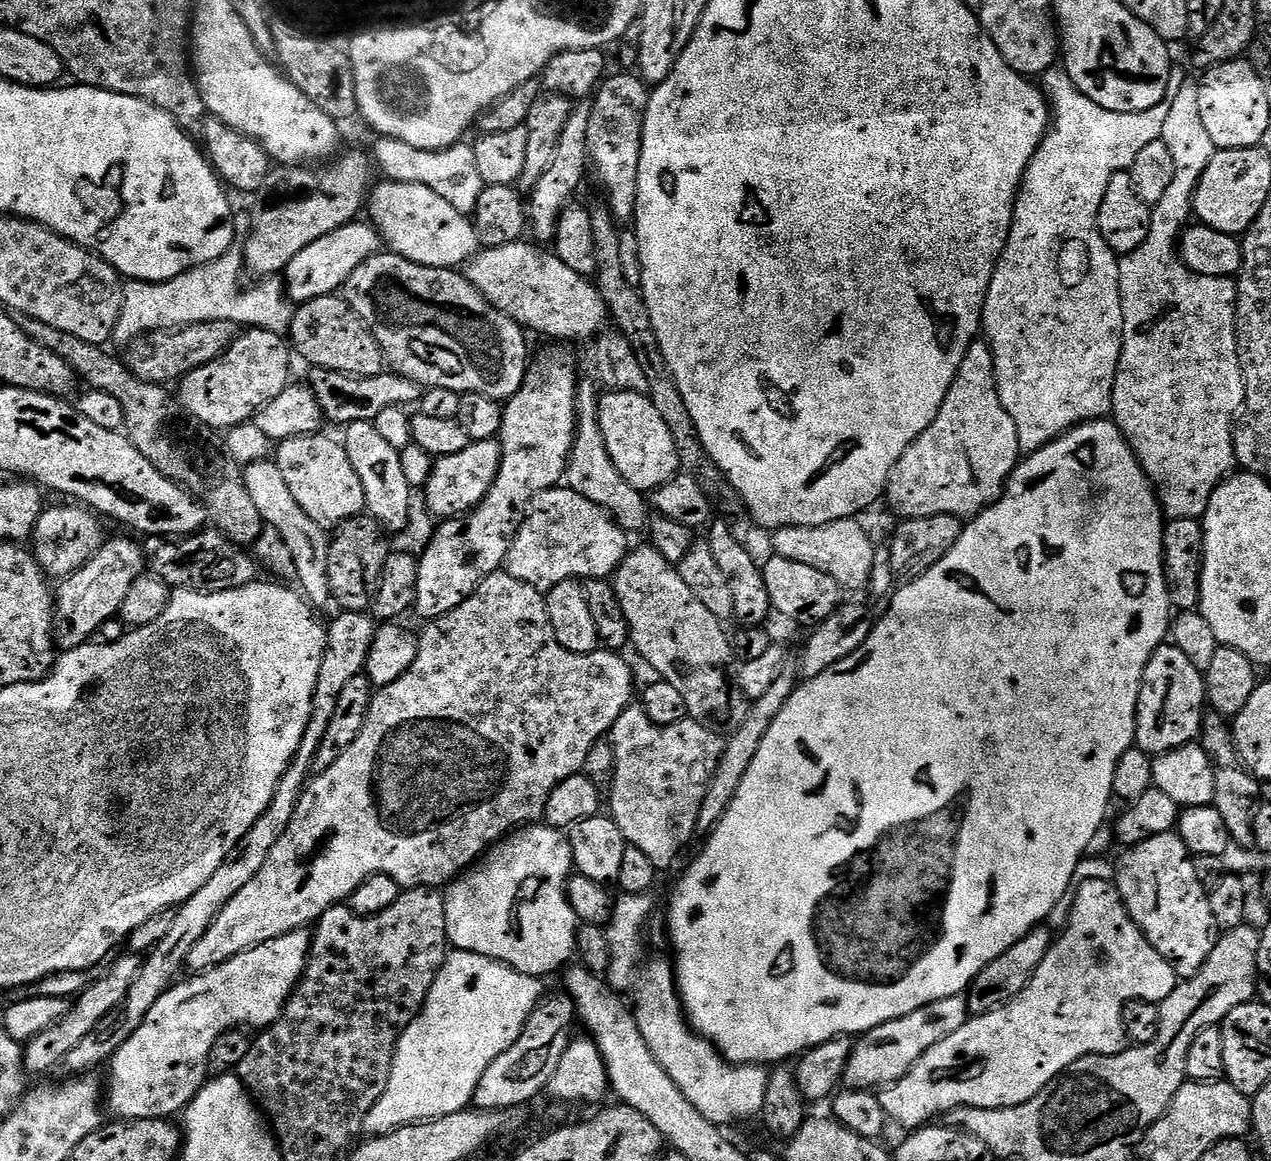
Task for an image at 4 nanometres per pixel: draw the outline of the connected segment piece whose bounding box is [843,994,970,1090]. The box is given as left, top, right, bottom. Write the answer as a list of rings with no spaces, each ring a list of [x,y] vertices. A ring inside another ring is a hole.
[[[961,994],[930,1002],[922,1006],[922,1010],[914,1010],[914,1014],[894,1018],[894,1022],[886,1022],[864,1033],[853,1043],[843,1083],[848,1088],[861,1090],[887,1088],[888,1085],[903,1078],[912,1069],[914,1062],[918,1062],[918,1058],[922,1058],[926,1050],[930,1050],[930,1046],[938,1046],[942,1038],[950,1038],[954,1030],[962,1030],[962,1026],[969,1018],[968,998],[967,995]]]

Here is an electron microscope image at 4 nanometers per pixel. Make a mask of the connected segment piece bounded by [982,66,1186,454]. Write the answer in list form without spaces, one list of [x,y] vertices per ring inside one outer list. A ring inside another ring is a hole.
[[[1180,66],[1173,67],[1170,82],[1166,86],[1166,98],[1162,102],[1158,102],[1158,106],[1141,112],[1115,112],[1098,106],[1098,102],[1090,102],[1090,98],[1086,98],[1086,94],[1082,94],[1078,90],[1078,86],[1074,86],[1074,82],[1069,78],[1063,67],[1051,68],[1042,77],[1042,91],[1047,96],[1050,105],[1048,132],[1030,162],[1024,181],[1020,184],[1020,193],[1016,195],[1010,234],[1006,246],[998,258],[994,274],[990,278],[982,321],[982,332],[994,358],[998,398],[1002,402],[1006,414],[1010,414],[1010,418],[1014,418],[1014,426],[1018,430],[1018,438],[1020,439],[1021,453],[1037,452],[1051,440],[1057,440],[1063,432],[1069,432],[1070,429],[1077,428],[1079,424],[1085,424],[1087,420],[1105,419],[1111,413],[1112,391],[1114,390],[1116,371],[1118,370],[1118,362],[1122,354],[1122,342],[1124,341],[1122,298],[1120,297],[1120,260],[1116,253],[1110,250],[1110,246],[1106,246],[1106,242],[1098,230],[1098,210],[1102,206],[1102,198],[1106,195],[1106,186],[1110,186],[1110,178],[1114,178],[1114,174],[1119,172],[1127,172],[1132,167],[1134,158],[1138,158],[1138,154],[1145,146],[1150,146],[1150,142],[1161,139],[1171,103],[1177,97],[1178,90],[1182,88],[1185,79],[1186,73],[1180,69]]]

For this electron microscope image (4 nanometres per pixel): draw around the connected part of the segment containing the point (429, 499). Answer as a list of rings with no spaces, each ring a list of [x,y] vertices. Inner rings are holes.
[[[473,440],[459,454],[441,456],[433,463],[432,473],[422,487],[424,500],[436,518],[451,518],[476,508],[482,498],[494,486],[494,478],[500,469],[500,442],[494,440]]]

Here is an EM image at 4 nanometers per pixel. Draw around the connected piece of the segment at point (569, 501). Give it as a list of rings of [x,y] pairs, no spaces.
[[[557,486],[539,492],[520,523],[520,529],[512,539],[512,545],[508,551],[506,571],[518,582],[526,582],[534,586],[542,593],[547,593],[558,582],[577,579],[581,582],[608,578],[616,569],[628,559],[630,551],[629,533],[625,532],[608,513],[601,510],[590,498],[582,498],[573,488]]]

